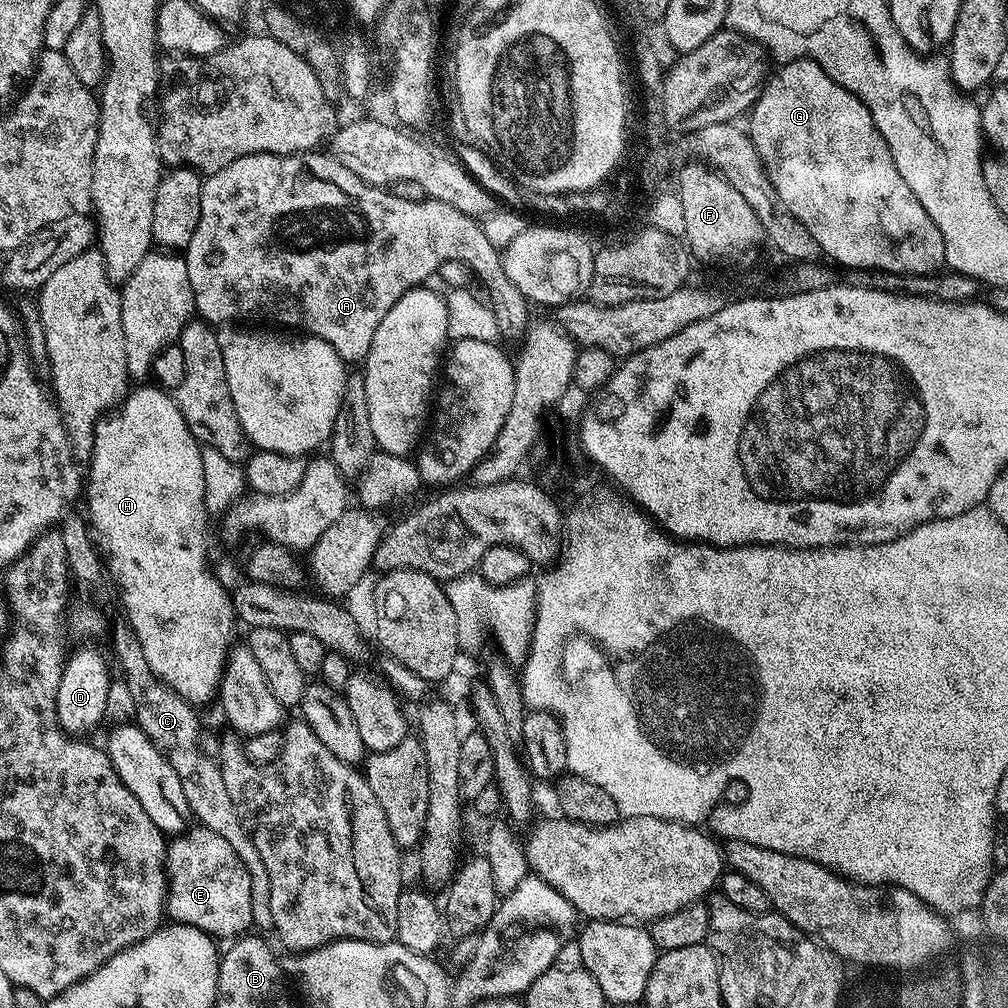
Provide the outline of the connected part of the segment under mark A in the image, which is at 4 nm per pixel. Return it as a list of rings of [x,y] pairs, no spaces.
[[[313,150],[297,152],[290,156],[276,156],[272,152],[250,154],[230,162],[230,166],[211,173],[203,181],[198,226],[194,226],[194,234],[182,256],[186,262],[186,270],[190,274],[190,290],[194,294],[195,311],[199,319],[213,326],[224,326],[229,322],[248,322],[244,320],[277,320],[280,324],[289,324],[290,327],[296,328],[292,330],[299,330],[301,333],[317,336],[330,342],[330,346],[334,346],[334,350],[344,361],[360,362],[368,355],[370,342],[374,338],[374,330],[378,330],[382,318],[390,314],[394,302],[398,302],[398,298],[405,296],[410,289],[421,287],[431,276],[435,277],[444,262],[457,259],[458,262],[468,264],[475,279],[477,281],[480,279],[484,283],[484,288],[488,291],[486,300],[492,309],[494,318],[498,318],[498,330],[501,337],[505,341],[507,339],[519,341],[525,335],[530,327],[530,319],[528,320],[530,302],[520,293],[518,286],[510,282],[510,274],[506,274],[504,269],[501,249],[490,244],[490,239],[484,233],[483,227],[475,219],[442,201],[427,198],[418,202],[406,202],[406,198],[398,198],[387,187],[367,184],[362,178],[358,178],[358,174],[346,170],[346,166],[342,166],[342,162],[338,162],[335,156],[331,154],[323,156],[322,153],[323,151]]]

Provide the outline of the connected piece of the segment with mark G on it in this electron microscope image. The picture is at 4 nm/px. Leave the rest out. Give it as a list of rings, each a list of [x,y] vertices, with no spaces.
[[[789,60],[781,63],[777,68],[780,69],[777,72],[775,69],[767,77],[766,83],[757,95],[755,104],[750,109],[746,131],[758,150],[770,182],[774,182],[774,190],[778,190],[778,198],[782,198],[782,202],[786,202],[786,210],[790,210],[790,214],[794,214],[794,218],[798,218],[798,222],[802,222],[802,226],[806,226],[806,230],[810,230],[810,234],[814,234],[814,242],[818,242],[821,253],[825,257],[828,255],[829,261],[837,260],[840,266],[900,272],[904,276],[926,276],[935,273],[936,267],[941,267],[944,264],[942,234],[938,234],[938,226],[934,226],[930,214],[926,214],[926,210],[922,210],[922,202],[918,202],[918,198],[914,198],[914,190],[910,190],[910,186],[906,186],[902,174],[898,174],[898,166],[894,166],[894,158],[890,158],[890,146],[886,146],[886,138],[882,138],[882,134],[878,134],[878,126],[874,126],[874,118],[870,118],[870,110],[866,110],[863,102],[854,94],[850,94],[850,90],[838,86],[838,82],[834,82],[834,78],[830,78],[830,74],[826,74],[826,70],[822,70],[822,66],[818,66],[818,62]]]

